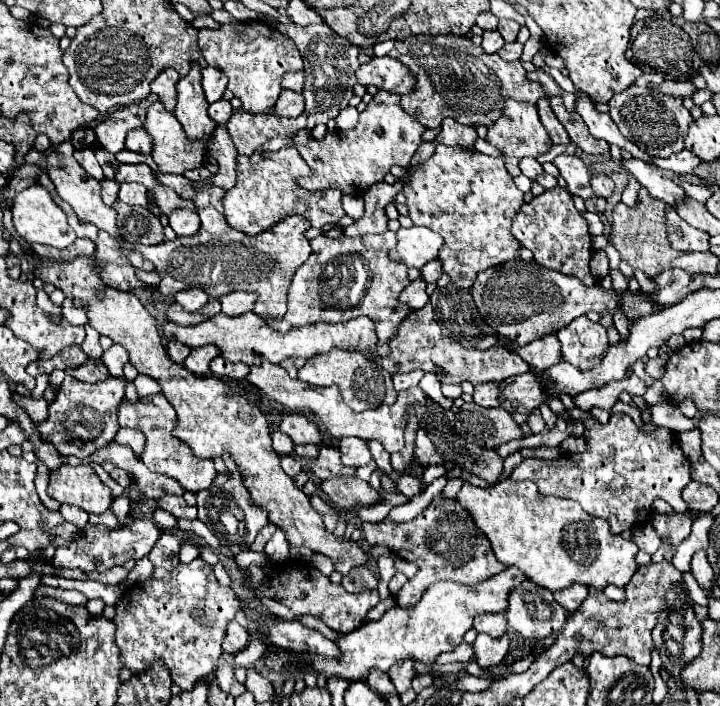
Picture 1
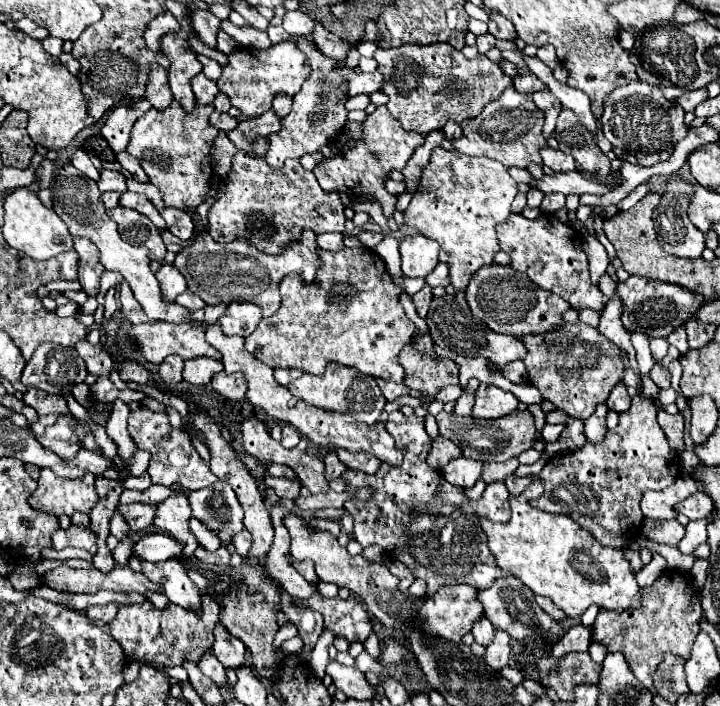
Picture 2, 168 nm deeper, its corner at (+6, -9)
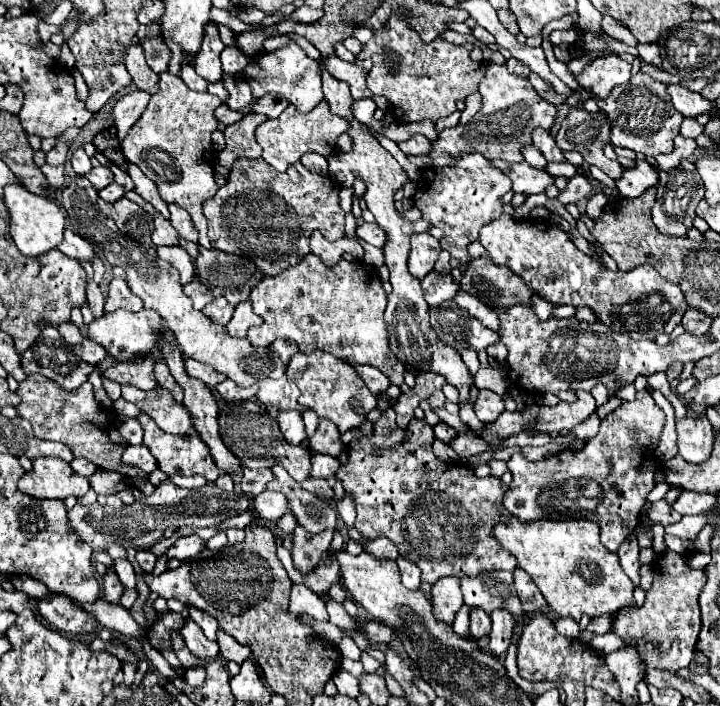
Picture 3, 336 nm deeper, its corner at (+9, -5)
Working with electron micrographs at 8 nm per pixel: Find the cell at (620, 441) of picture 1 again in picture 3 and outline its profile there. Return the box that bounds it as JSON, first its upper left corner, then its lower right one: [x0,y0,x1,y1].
[503,391,665,551]

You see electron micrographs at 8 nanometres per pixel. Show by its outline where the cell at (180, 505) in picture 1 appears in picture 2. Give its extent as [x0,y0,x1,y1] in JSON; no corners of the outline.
[118,503,158,531]

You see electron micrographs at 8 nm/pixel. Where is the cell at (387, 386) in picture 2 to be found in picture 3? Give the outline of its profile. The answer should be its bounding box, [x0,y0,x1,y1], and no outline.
[349,363,389,395]

